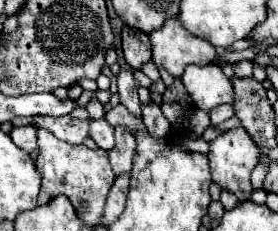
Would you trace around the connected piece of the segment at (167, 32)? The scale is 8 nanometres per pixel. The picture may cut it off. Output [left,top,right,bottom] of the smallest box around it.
[150,19,216,77]

